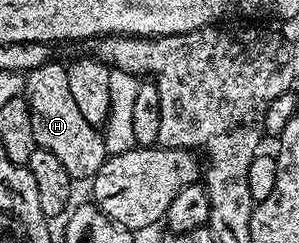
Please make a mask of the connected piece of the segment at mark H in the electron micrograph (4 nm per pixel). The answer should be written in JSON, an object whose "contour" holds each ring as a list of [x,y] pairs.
{"contour":[[[49,61],[38,69],[27,72],[24,80],[24,95],[28,100],[28,107],[32,111],[34,125],[34,141],[37,147],[46,149],[62,161],[66,173],[70,173],[73,181],[91,181],[102,169],[109,153],[104,144],[101,128],[90,125],[70,93],[67,66],[62,62]]]}

